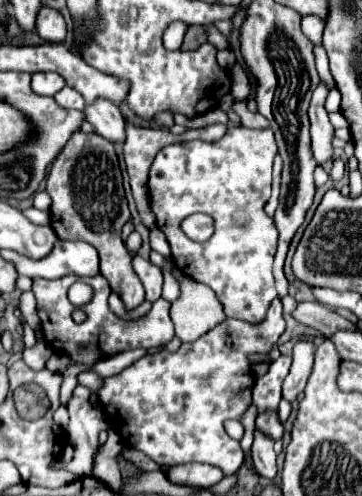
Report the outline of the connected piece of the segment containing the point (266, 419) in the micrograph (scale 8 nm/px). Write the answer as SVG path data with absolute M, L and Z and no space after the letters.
M260 414L256 418L256 430L272 440L280 440L284 434L282 424L278 422L278 414Z

